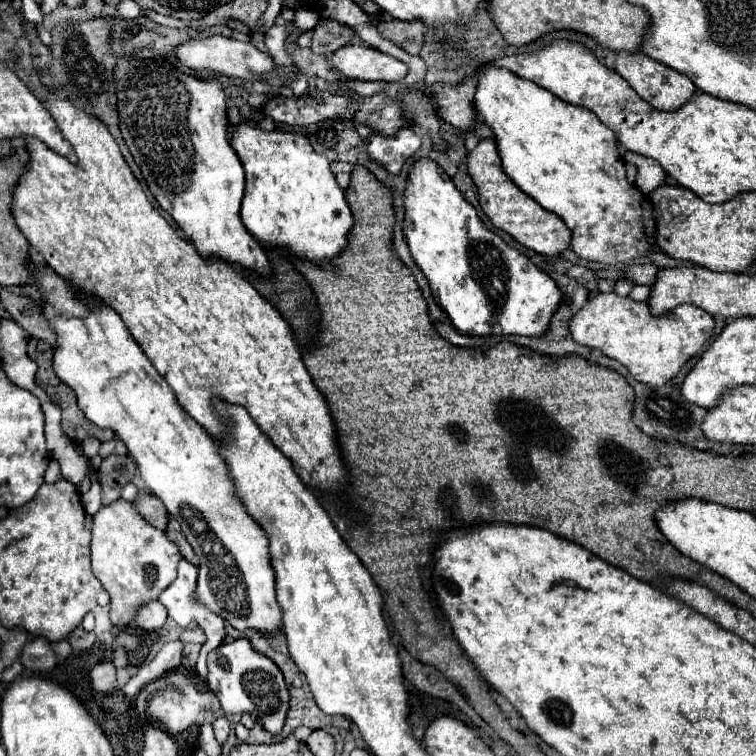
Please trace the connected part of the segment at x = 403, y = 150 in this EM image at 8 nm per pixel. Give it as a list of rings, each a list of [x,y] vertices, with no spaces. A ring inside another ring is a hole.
[[[406,127],[396,137],[374,135],[368,141],[366,151],[372,161],[382,165],[388,173],[398,175],[406,159],[412,157],[418,151],[418,147],[420,147],[418,135],[412,131],[412,127]]]

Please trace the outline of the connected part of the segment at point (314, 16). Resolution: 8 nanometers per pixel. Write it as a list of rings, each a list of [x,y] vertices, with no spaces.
[[[298,7],[298,9],[296,9],[294,27],[296,27],[296,29],[302,29],[302,31],[308,31],[308,29],[314,29],[314,27],[316,27],[318,19],[320,19],[318,11],[308,9],[308,7]]]

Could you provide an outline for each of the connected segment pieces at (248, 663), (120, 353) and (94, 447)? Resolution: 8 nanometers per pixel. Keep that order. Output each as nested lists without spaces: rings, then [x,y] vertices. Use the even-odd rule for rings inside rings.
[[[234,639],[222,643],[208,655],[208,685],[210,691],[220,699],[224,713],[250,713],[270,733],[280,733],[290,693],[286,689],[280,669],[268,659],[256,653],[248,639]]]
[[[32,263],[32,269],[36,285],[40,285],[46,297],[44,317],[58,335],[58,347],[54,349],[54,373],[76,391],[80,409],[94,425],[102,429],[110,427],[120,437],[120,441],[128,447],[130,457],[136,461],[146,489],[154,493],[166,505],[168,513],[182,525],[194,553],[202,557],[198,573],[198,599],[238,631],[254,629],[264,637],[272,637],[276,631],[282,631],[282,611],[276,601],[276,579],[270,565],[268,535],[248,515],[242,499],[236,495],[230,469],[218,453],[214,439],[180,407],[172,387],[160,377],[134,337],[130,337],[130,331],[118,313],[110,311],[110,307],[100,301],[80,301],[68,281],[58,277],[50,267]]]
[[[88,437],[84,441],[80,441],[80,447],[82,447],[82,453],[92,459],[96,453],[98,453],[98,447],[100,447],[100,441],[96,437]]]

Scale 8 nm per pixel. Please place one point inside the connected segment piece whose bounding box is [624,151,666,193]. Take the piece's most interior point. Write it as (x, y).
(650, 176)

